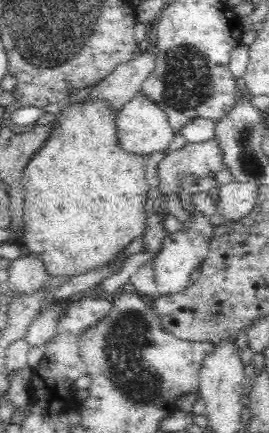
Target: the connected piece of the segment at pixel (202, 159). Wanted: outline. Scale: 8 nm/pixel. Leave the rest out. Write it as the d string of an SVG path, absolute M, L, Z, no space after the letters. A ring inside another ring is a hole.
M212 135L208 140L199 143L186 143L184 147L170 151L157 166L156 175L161 182L158 184L162 196L170 193L179 193L177 178L182 174L203 177L204 175L215 176L223 168L222 149Z

